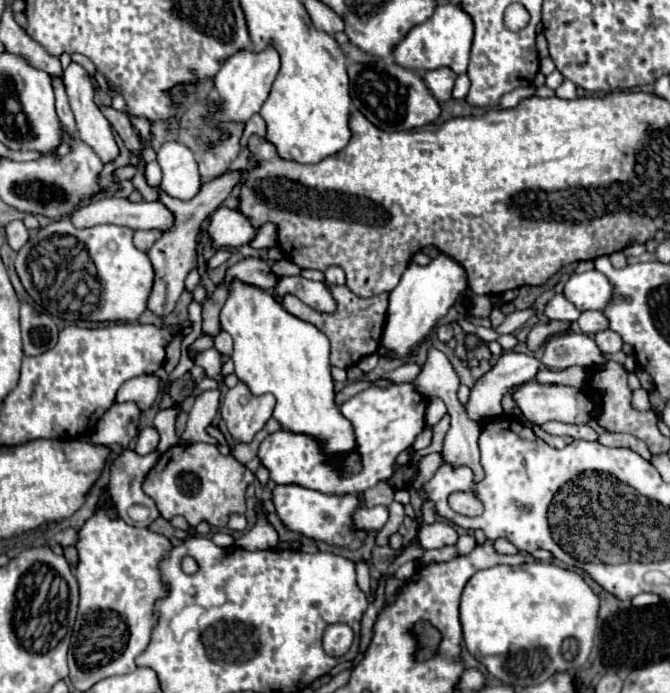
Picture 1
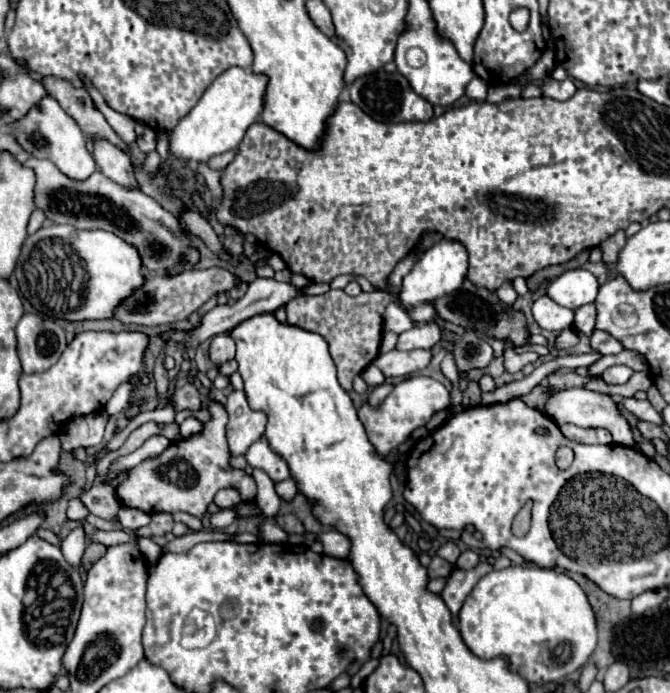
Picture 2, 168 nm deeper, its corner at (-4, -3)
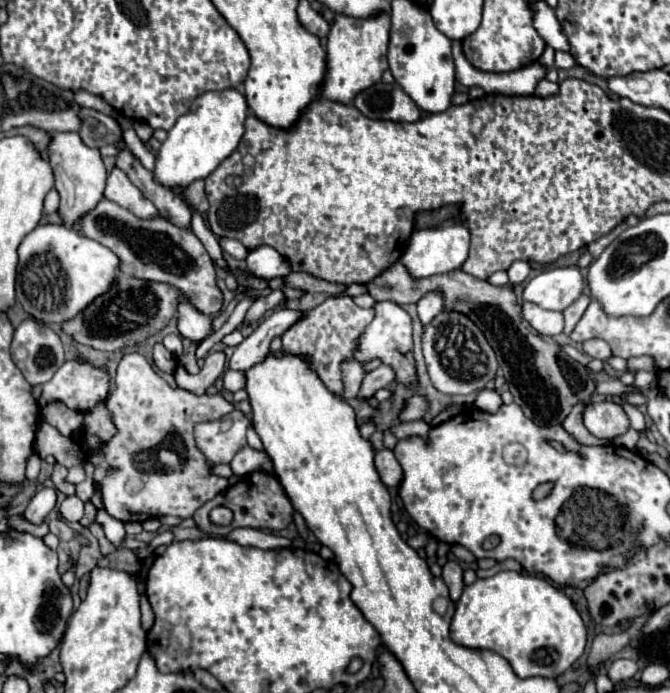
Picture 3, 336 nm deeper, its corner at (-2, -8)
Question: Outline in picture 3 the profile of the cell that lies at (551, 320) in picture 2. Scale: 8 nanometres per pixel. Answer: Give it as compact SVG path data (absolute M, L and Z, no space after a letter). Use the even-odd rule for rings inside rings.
M522 302L522 316L534 330L544 336L558 336L564 330L562 312L552 312L530 302Z

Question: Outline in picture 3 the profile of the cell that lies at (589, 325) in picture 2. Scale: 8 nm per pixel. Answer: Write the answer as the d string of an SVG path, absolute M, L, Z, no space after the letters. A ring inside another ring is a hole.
M584 292L578 300L574 300L574 304L570 304L570 308L566 308L562 314L564 314L564 322L566 322L566 328L564 328L564 334L570 334L572 328L576 326L576 322L582 318L586 306L590 304L590 296Z

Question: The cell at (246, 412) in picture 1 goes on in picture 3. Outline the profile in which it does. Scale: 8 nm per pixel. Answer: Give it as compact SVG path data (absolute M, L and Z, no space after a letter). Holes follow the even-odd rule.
M234 410L220 420L196 424L196 446L206 456L210 466L228 464L234 458L234 454L246 446L248 424L250 418L240 410Z

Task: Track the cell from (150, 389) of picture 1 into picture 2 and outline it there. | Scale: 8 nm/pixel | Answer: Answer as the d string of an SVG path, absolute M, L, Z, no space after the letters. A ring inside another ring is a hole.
M122 383L116 393L112 395L112 399L106 403L106 413L108 415L116 415L120 411L126 411L130 407L130 393L136 391L136 387L132 383Z

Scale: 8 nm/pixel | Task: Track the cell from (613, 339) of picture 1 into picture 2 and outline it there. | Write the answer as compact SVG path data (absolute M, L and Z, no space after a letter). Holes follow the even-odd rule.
M594 331L590 337L590 343L592 343L594 351L598 351L600 355L614 355L624 349L622 343L618 339L614 339L612 335L608 335L606 331Z

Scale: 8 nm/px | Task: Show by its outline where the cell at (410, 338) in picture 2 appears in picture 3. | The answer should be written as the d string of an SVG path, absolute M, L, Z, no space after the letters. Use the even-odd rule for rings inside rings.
M426 292L426 296L422 296L422 300L418 300L418 316L420 320L424 320L424 324L428 324L434 316L440 314L440 310L444 308L442 304L442 296L438 296L438 292Z

